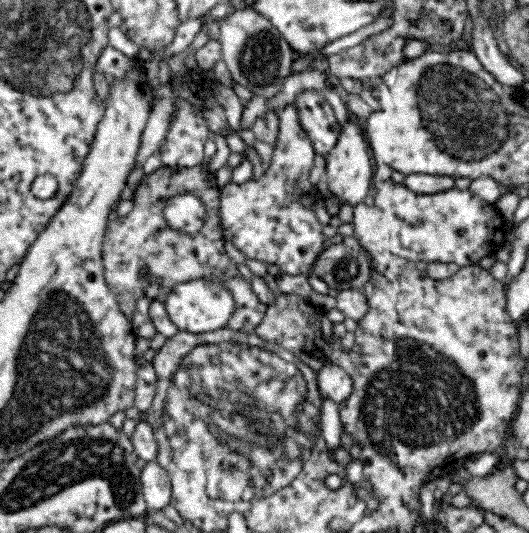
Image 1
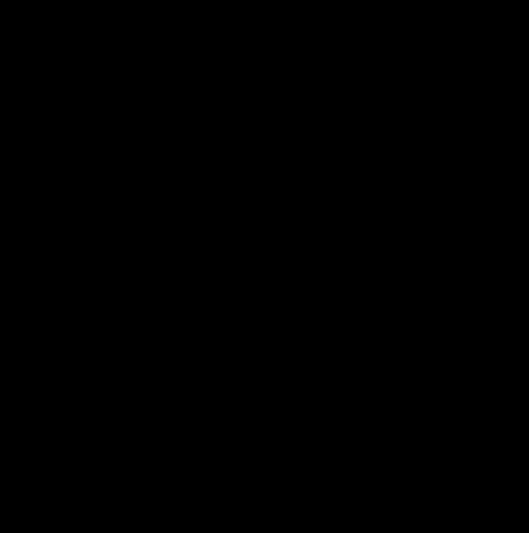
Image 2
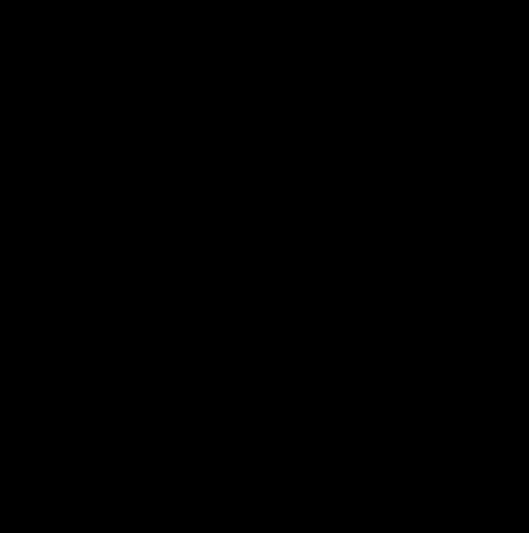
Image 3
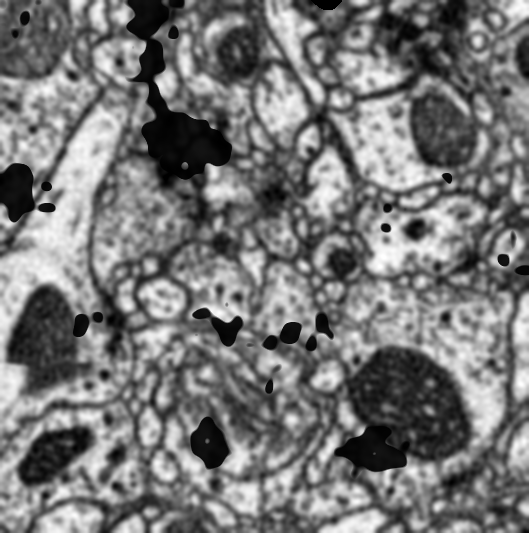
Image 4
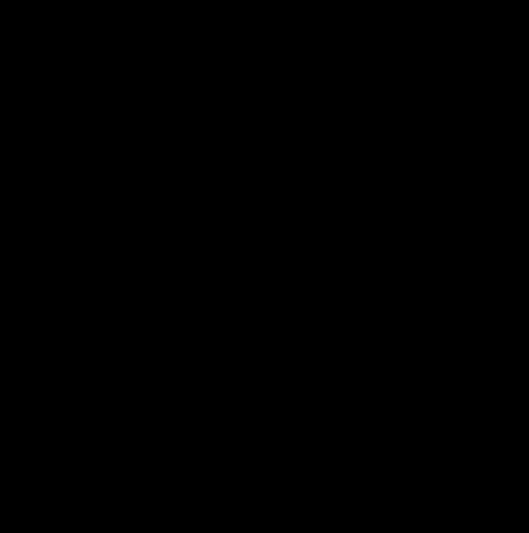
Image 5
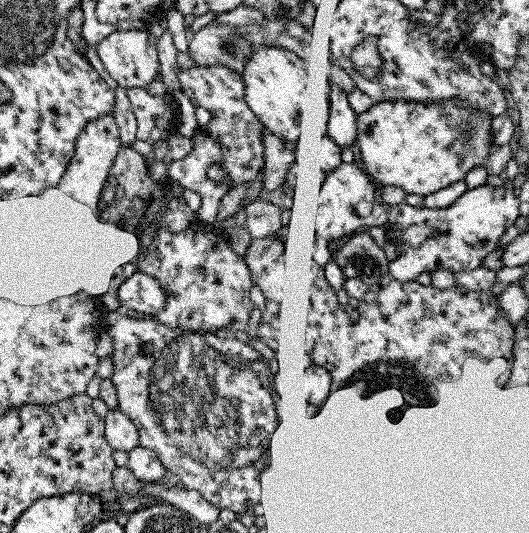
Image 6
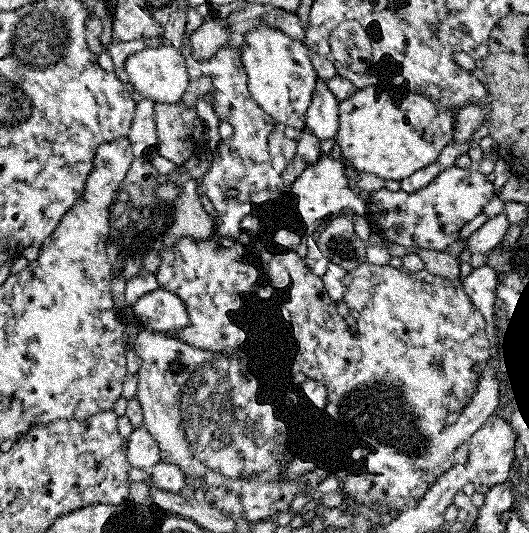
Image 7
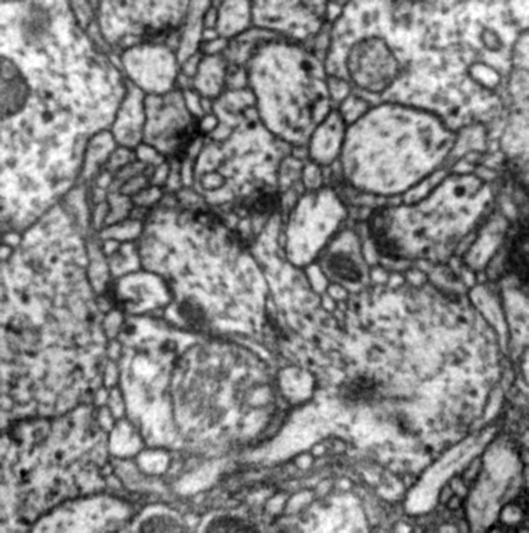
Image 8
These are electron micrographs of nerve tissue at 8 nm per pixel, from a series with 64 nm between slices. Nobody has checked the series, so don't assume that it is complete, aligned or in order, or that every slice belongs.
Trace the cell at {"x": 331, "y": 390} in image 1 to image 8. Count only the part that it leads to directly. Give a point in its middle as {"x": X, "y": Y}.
{"x": 296, "y": 383}

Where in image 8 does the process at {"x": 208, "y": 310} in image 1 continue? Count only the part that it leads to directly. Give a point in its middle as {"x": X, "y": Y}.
{"x": 139, "y": 292}

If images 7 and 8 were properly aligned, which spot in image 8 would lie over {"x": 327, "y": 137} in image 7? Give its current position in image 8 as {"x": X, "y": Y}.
{"x": 332, "y": 156}

